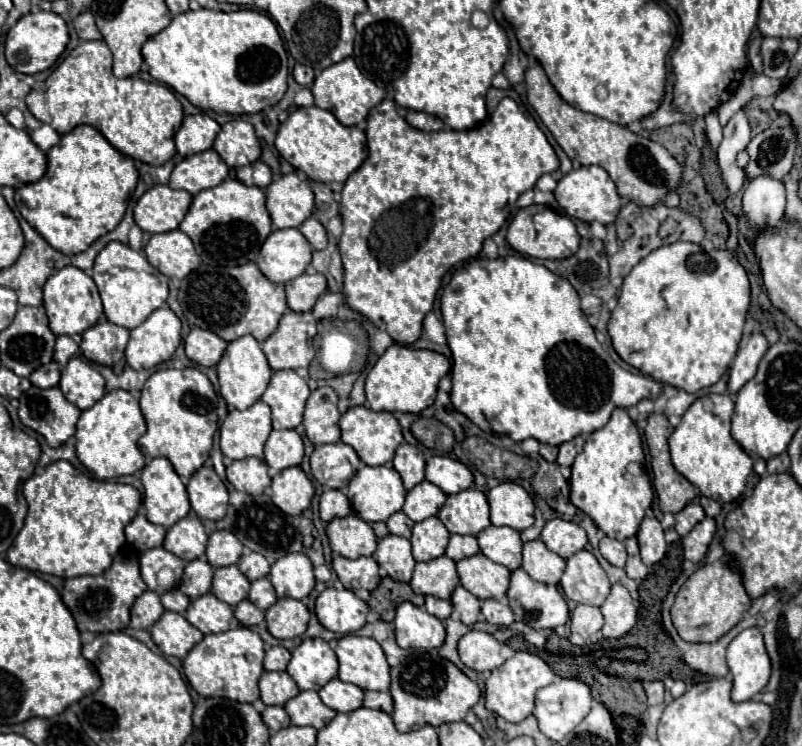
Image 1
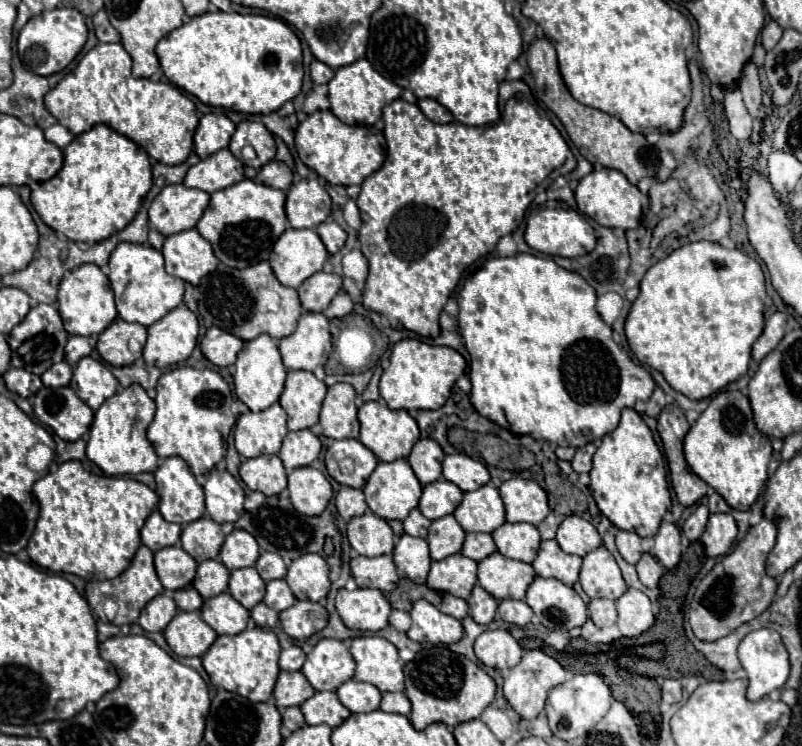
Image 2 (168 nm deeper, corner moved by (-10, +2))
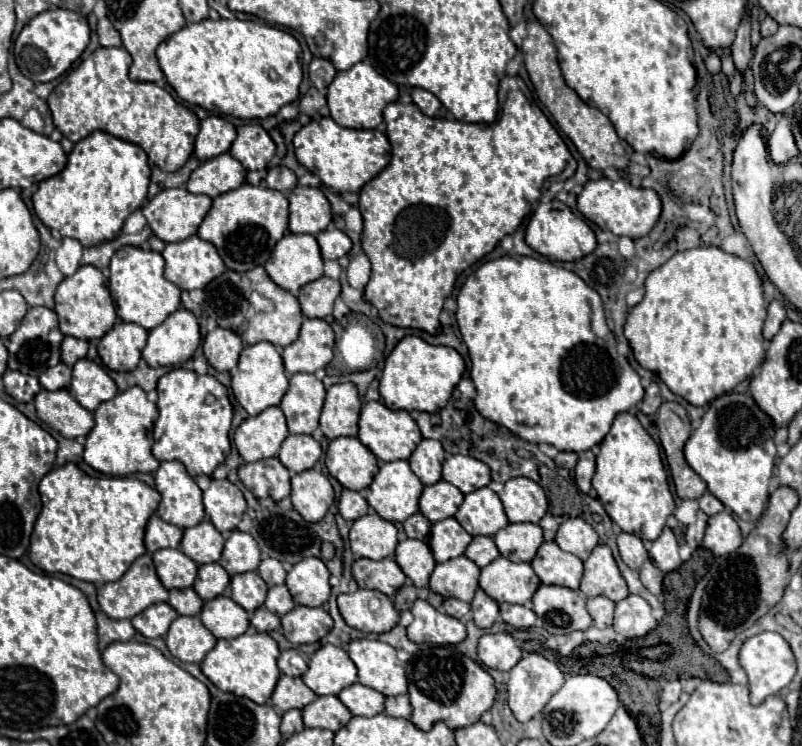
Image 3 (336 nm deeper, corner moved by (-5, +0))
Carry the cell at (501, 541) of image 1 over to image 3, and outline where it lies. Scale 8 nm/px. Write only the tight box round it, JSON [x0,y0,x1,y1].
[494,524,544,562]

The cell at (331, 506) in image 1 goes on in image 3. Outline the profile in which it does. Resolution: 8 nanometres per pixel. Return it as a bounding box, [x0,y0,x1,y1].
[338,490,368,522]

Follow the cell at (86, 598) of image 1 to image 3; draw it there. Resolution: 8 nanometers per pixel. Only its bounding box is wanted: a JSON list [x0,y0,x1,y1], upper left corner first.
[98,554,168,620]

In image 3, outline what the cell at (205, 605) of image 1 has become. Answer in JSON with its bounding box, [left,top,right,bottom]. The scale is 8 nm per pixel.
[200,596,250,638]

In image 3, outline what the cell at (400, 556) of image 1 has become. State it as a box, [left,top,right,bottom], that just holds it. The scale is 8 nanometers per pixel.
[396,538,436,586]

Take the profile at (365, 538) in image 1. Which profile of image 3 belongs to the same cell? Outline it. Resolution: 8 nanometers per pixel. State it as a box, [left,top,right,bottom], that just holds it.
[350,512,398,560]

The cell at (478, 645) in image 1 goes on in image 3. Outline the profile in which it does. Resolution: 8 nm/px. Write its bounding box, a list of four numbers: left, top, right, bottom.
[478,632,522,670]

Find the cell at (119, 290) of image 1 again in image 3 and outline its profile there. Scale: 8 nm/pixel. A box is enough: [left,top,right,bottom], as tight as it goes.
[110,246,180,330]

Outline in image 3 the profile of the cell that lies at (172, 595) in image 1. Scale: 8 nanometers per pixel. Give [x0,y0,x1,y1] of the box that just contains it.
[168,588,204,616]

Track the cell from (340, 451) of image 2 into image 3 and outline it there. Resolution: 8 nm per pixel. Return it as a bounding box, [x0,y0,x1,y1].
[326,438,378,490]

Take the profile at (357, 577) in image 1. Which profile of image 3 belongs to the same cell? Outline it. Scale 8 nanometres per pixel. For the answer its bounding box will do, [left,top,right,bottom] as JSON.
[352,558,406,596]

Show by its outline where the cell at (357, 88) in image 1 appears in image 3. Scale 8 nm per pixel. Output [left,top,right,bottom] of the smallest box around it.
[328,62,398,128]

